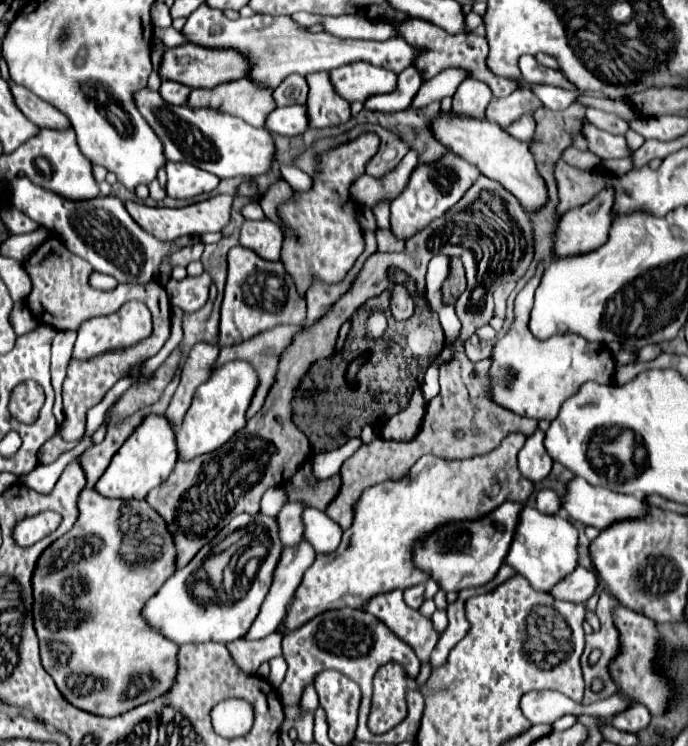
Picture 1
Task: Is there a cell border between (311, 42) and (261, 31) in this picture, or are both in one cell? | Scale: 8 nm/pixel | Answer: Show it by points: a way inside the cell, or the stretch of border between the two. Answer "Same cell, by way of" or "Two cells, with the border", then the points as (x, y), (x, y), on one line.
Same cell, by way of (284, 41)

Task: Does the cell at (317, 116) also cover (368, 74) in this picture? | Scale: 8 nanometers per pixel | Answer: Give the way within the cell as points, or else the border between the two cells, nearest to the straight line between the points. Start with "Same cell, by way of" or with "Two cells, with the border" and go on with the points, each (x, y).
Two cells, with the border (329, 72), (332, 87), (335, 87), (335, 90), (339, 92), (339, 94), (343, 96), (345, 100), (348, 100), (348, 103), (351, 103)

